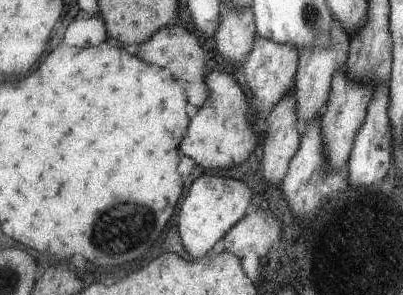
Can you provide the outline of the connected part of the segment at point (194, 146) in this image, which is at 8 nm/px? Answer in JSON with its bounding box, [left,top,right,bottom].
[178,69,260,168]

